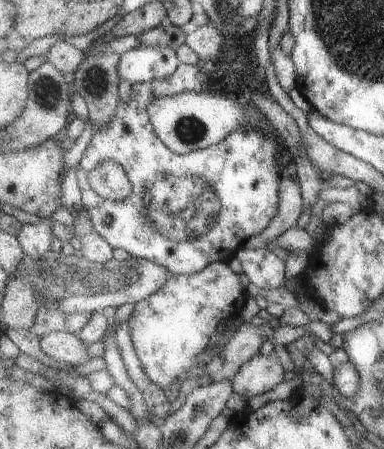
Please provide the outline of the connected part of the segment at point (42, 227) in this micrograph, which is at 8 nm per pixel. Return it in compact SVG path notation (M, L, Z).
M40 220L34 224L24 224L16 235L23 244L26 255L31 260L45 258L53 244L53 228L49 220Z

